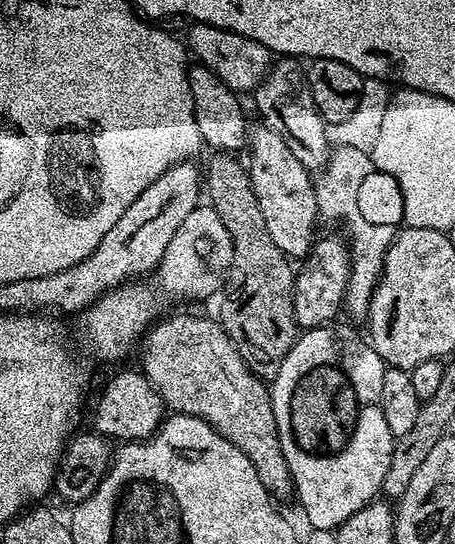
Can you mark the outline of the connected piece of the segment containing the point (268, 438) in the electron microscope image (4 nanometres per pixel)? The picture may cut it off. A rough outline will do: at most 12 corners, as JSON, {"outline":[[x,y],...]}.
{"outline":[[161,318],[139,370],[293,494],[269,384],[215,318]]}

